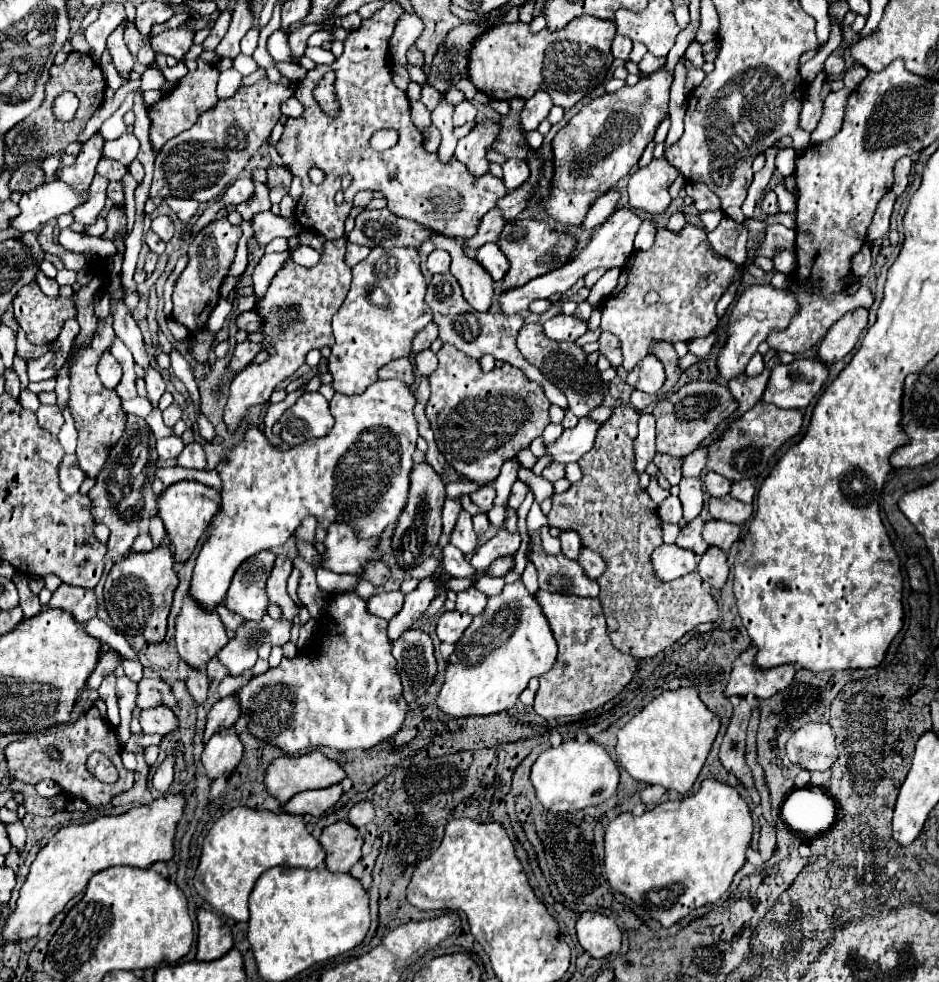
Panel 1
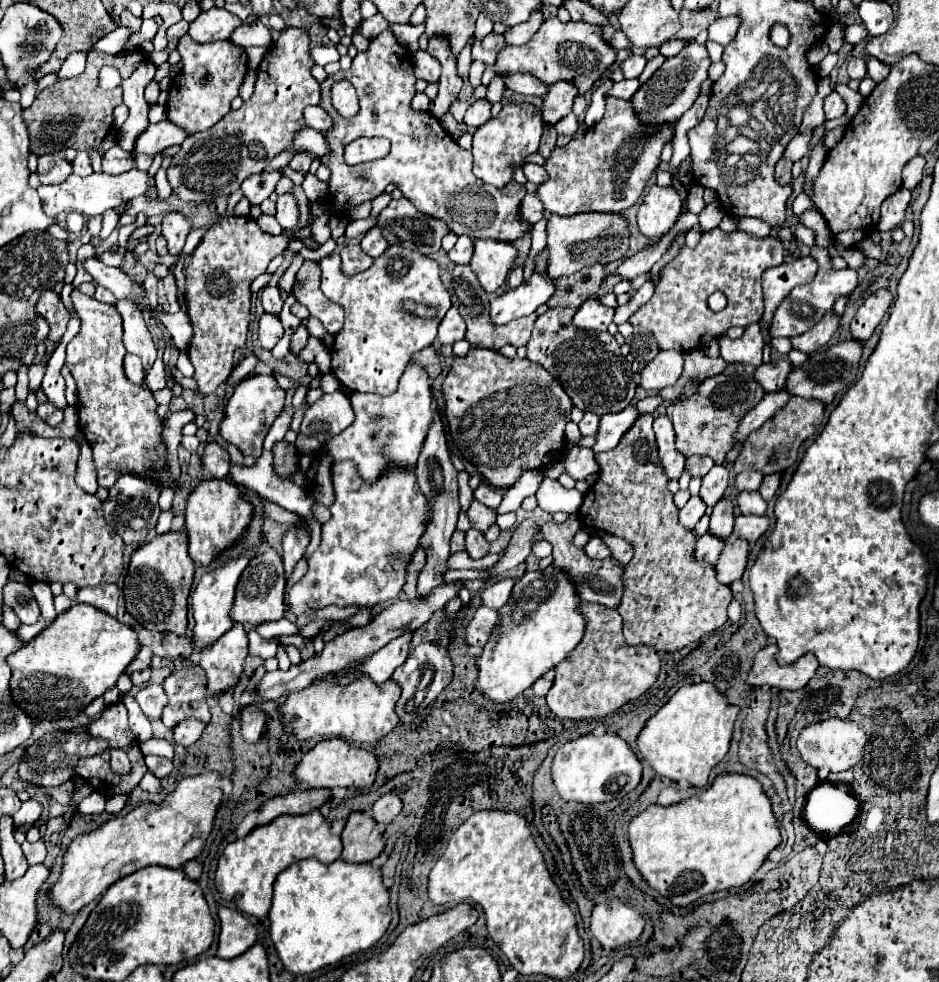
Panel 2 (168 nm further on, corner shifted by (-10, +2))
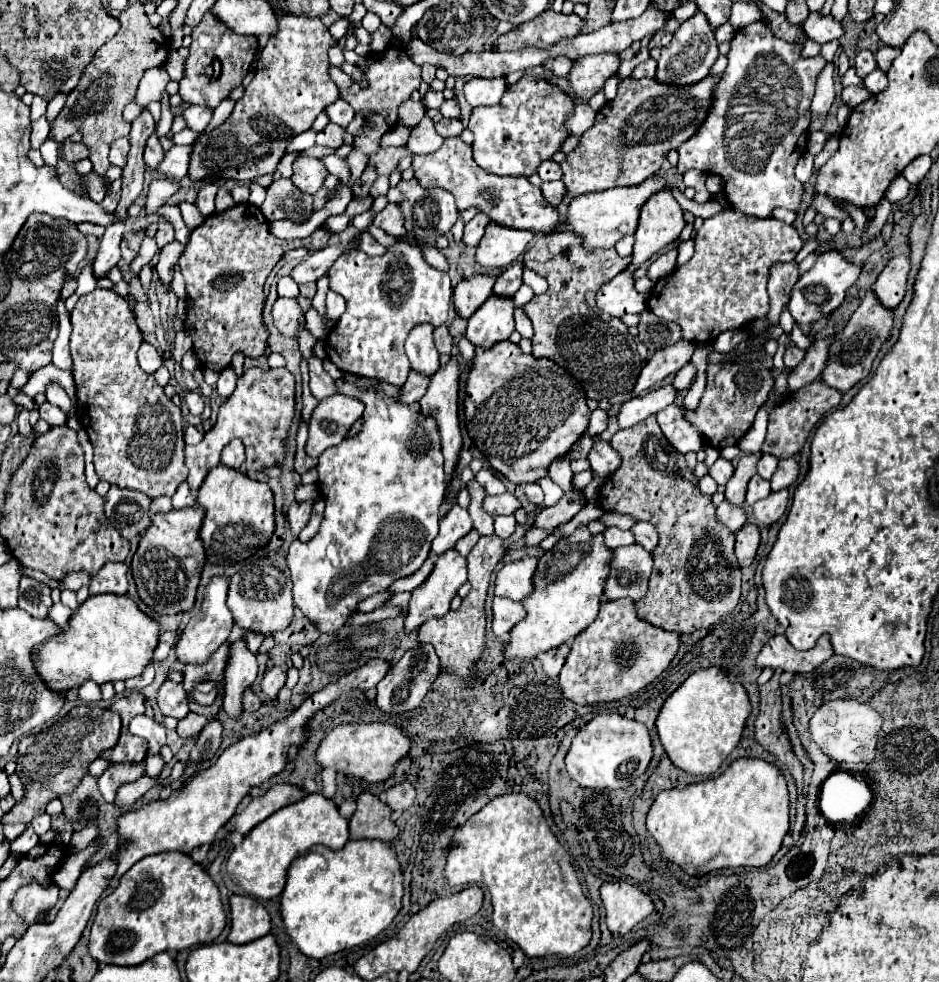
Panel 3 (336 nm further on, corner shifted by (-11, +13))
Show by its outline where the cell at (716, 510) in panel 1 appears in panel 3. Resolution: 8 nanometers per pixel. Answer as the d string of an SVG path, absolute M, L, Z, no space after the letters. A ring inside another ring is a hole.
M753 476L747 488L747 504L755 504L757 500L763 500L771 494L769 480L763 480L761 476Z

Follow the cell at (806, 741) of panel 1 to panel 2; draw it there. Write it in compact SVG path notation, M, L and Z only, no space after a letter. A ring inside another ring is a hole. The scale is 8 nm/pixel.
M828 719L828 721L820 721L820 723L804 727L798 737L796 747L808 765L816 769L828 767L832 773L840 773L840 771L850 769L862 759L864 743L866 743L864 731L850 719Z

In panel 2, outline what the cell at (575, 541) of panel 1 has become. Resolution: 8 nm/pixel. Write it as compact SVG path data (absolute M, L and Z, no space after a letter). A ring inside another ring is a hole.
M596 535L590 537L590 541L588 541L586 547L584 547L584 553L586 553L590 559L608 559L608 557L610 557L610 551L606 549L606 545L602 545L602 541L598 541Z

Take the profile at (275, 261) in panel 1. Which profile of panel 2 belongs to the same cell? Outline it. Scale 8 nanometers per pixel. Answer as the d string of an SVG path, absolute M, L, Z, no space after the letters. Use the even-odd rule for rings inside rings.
M322 215L317 217L311 225L313 239L319 247L331 238L329 220L330 216Z

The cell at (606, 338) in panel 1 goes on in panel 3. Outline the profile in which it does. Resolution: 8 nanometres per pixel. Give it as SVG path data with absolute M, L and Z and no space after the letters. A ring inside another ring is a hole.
M645 310L641 314L641 322L639 322L639 340L651 350L659 350L665 346L675 344L677 340L681 340L681 328L675 322L667 322L663 318L657 318L651 310Z

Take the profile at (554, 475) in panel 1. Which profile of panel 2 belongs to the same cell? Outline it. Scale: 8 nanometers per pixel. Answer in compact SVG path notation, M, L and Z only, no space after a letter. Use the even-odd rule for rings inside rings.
M570 447L568 451L562 453L560 463L564 465L566 473L572 479L586 479L592 473L598 473L598 465L594 461L592 449L580 449L580 447Z

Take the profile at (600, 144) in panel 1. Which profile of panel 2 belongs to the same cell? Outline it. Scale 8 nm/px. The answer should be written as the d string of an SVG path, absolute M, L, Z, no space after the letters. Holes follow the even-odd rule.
M688 41L688 45L676 55L664 61L664 65L632 95L630 103L638 119L644 127L662 127L672 125L682 117L684 111L692 107L696 97L700 95L700 83L708 77L710 57L706 47L698 45L696 41Z

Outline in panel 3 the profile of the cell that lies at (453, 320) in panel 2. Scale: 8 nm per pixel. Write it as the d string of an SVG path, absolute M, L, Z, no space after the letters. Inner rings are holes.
M473 274L469 278L463 278L453 292L455 310L463 318L471 318L473 312L491 296L495 284L495 276L491 274Z

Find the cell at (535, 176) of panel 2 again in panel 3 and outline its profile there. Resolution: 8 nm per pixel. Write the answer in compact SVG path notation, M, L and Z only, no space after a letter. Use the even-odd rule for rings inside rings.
M555 160L543 162L543 166L539 166L539 172L537 174L541 176L541 180L559 180L563 176L561 166Z

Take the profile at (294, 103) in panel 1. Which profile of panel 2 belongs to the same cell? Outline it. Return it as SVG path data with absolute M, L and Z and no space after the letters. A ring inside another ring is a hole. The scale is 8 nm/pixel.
M310 105L304 109L304 121L308 127L312 127L316 131L326 131L332 125L330 115L322 107L316 107L316 105Z

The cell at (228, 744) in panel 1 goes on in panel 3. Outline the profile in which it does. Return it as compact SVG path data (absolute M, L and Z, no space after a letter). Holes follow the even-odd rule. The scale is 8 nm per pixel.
M271 666L267 672L265 672L265 678L263 678L263 684L261 684L261 692L267 694L267 698L277 698L277 692L285 686L285 680L287 680L287 672L281 670L281 666Z

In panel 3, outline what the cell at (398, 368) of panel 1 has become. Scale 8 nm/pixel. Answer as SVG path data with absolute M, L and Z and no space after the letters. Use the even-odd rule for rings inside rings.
M443 324L439 328L435 328L435 348L439 350L441 356L451 356L451 344L453 344L453 338L449 334L449 328Z

